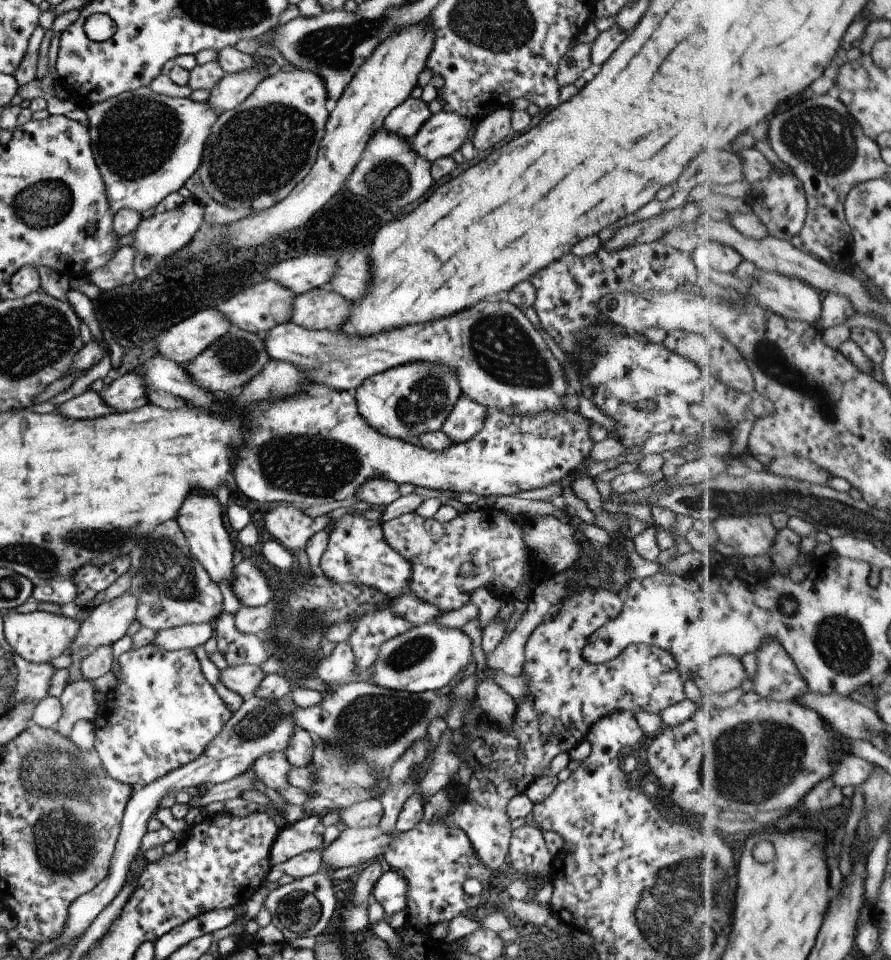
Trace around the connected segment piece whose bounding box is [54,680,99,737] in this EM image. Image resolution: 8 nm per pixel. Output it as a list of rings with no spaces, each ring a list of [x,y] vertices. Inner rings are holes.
[[[80,680],[67,684],[59,696],[62,705],[62,716],[54,727],[62,736],[70,736],[74,724],[80,719],[93,721],[98,705],[94,700],[96,690],[89,680]]]

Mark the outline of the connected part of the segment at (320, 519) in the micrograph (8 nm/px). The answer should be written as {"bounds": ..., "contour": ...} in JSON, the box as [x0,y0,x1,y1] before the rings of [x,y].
{"bounds":[256,503,333,553],"contour":[[[287,503],[274,504],[272,510],[262,511],[256,517],[264,521],[265,529],[291,553],[302,552],[316,532],[333,522],[326,515],[310,518]]]}

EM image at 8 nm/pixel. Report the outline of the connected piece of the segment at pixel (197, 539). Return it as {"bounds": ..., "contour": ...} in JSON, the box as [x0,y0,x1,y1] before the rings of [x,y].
{"bounds":[176,490,235,585],"contour":[[[196,490],[194,494],[188,494],[180,510],[176,512],[176,522],[182,529],[188,542],[192,556],[202,564],[208,576],[216,583],[228,582],[231,585],[234,580],[234,556],[235,551],[230,540],[230,534],[224,526],[223,508],[216,495],[208,494],[206,490]]]}

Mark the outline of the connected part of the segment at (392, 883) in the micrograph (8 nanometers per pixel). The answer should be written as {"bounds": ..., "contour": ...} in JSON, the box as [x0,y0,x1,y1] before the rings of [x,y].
{"bounds":[372,870,408,920],"contour":[[[390,870],[378,878],[372,888],[372,900],[377,900],[385,910],[385,920],[400,912],[406,904],[408,881],[398,872]]]}

